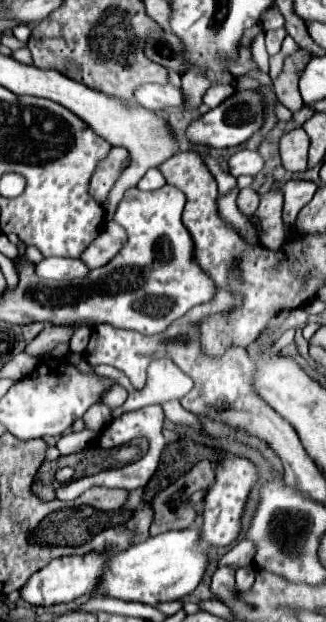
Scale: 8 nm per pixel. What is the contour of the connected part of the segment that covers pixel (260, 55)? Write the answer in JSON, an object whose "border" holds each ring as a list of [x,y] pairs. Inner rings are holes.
{"border":[[[258,34],[258,38],[252,40],[252,56],[254,60],[258,60],[258,66],[263,71],[269,72],[269,55],[265,46],[265,34]],[[266,66],[266,70],[264,70]]]}

